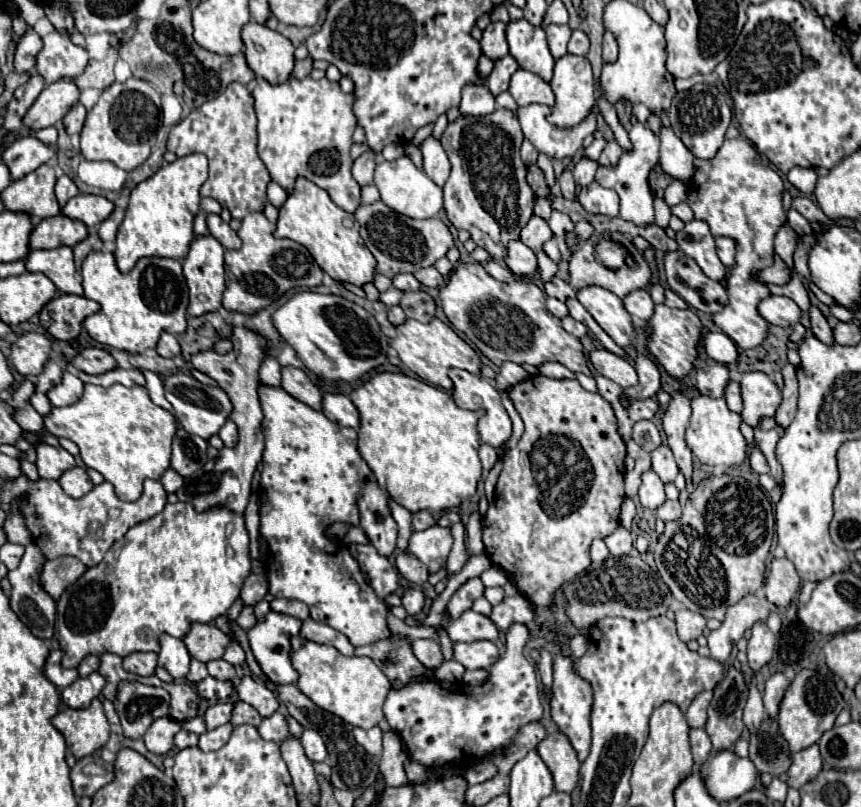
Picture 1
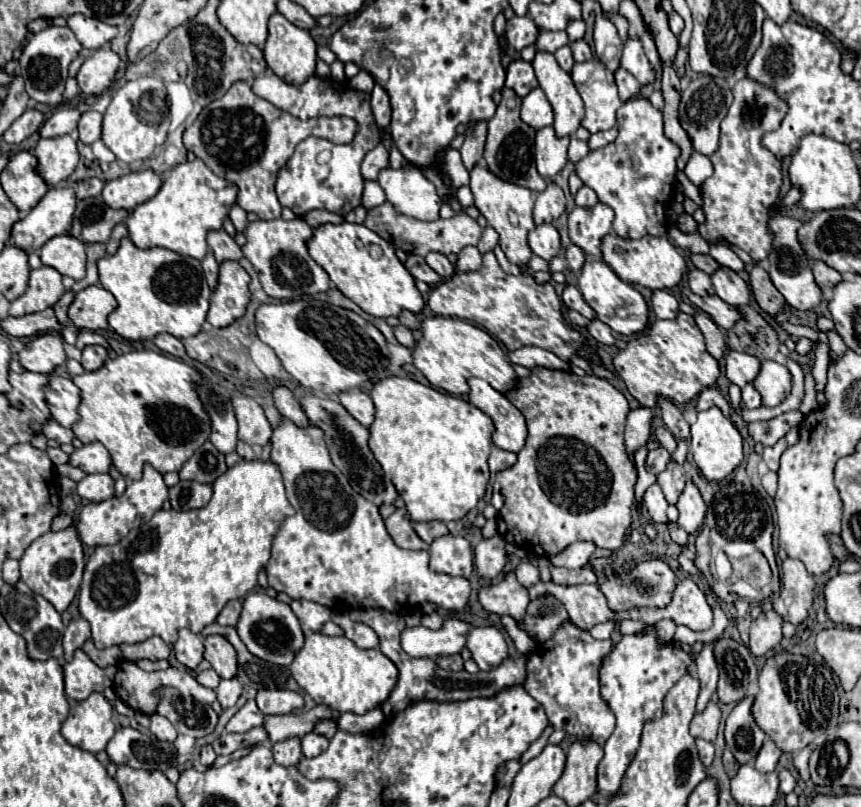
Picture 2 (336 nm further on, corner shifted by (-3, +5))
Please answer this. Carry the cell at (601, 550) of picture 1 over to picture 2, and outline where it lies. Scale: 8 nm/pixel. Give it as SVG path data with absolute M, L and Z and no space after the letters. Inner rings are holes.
M574 542L568 548L564 548L560 554L550 556L550 562L554 566L564 566L564 568L582 568L594 554L594 544L592 542Z

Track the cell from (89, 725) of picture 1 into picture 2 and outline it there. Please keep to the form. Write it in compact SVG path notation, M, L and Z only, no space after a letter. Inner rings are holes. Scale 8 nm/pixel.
M94 692L86 700L78 702L62 724L62 736L72 746L92 754L102 752L114 732L116 726L112 722L112 706L100 692Z

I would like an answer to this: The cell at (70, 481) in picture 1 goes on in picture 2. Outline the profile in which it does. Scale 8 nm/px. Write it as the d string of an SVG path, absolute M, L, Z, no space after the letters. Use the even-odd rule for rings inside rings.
M88 474L82 482L78 482L76 494L90 502L108 500L114 496L114 478L110 474Z

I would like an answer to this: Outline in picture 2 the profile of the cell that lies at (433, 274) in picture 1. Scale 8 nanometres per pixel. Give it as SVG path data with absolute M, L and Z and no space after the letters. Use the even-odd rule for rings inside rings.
M430 252L428 256L426 256L426 262L428 262L428 266L432 268L432 270L436 270L444 280L448 280L452 274L454 274L454 266L448 262L448 258L444 256L444 254L440 254L440 252Z

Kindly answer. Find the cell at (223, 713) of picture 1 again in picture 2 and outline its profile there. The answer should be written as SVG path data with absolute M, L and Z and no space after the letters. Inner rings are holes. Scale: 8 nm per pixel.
M248 700L248 702L234 714L234 718L228 722L226 730L228 730L228 732L248 732L248 730L254 728L254 726L262 726L262 724L264 724L264 718L266 718L266 714L262 714L262 712L258 710L256 702L254 702L254 700Z

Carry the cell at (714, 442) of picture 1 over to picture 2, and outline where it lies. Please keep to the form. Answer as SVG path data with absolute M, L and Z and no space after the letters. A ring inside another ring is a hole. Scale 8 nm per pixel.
M708 408L704 412L698 412L696 422L692 424L692 456L696 466L700 468L700 472L714 482L724 480L726 476L730 476L742 462L744 458L744 450L742 450L742 436L740 432L732 426L732 422L722 414L720 408Z

